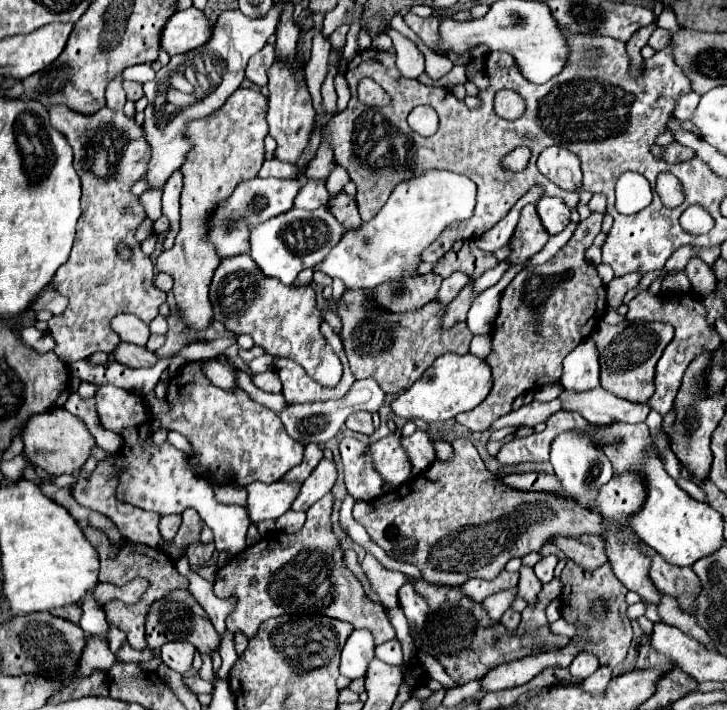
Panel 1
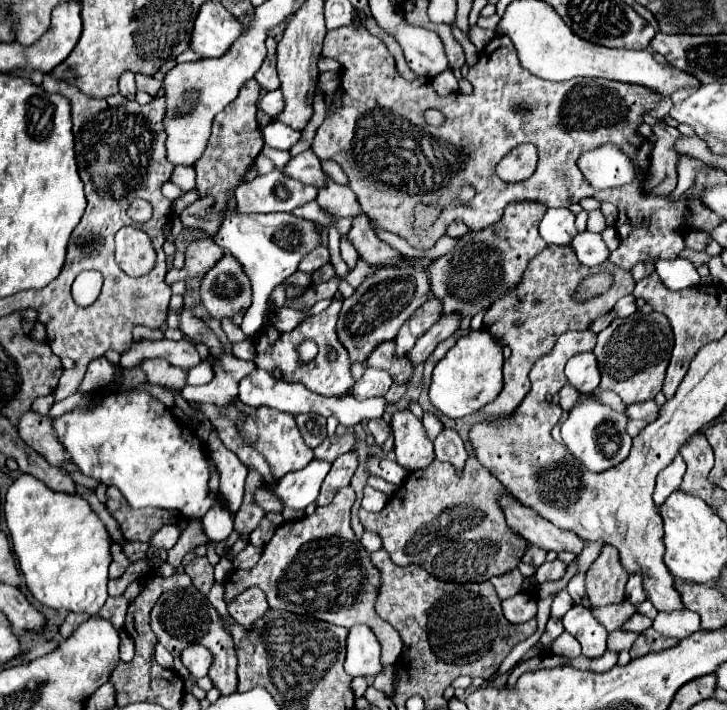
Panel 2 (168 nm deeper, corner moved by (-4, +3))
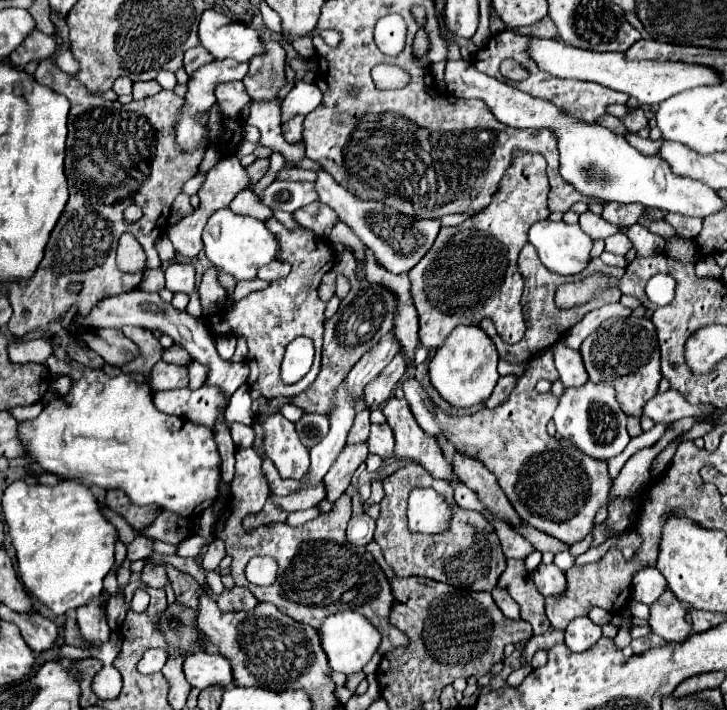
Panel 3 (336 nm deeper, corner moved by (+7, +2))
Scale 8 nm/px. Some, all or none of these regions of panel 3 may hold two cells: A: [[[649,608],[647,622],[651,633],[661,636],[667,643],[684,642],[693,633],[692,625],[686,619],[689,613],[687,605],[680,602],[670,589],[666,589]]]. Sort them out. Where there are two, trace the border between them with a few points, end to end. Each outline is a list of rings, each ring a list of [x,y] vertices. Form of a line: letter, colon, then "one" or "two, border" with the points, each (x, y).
A: one

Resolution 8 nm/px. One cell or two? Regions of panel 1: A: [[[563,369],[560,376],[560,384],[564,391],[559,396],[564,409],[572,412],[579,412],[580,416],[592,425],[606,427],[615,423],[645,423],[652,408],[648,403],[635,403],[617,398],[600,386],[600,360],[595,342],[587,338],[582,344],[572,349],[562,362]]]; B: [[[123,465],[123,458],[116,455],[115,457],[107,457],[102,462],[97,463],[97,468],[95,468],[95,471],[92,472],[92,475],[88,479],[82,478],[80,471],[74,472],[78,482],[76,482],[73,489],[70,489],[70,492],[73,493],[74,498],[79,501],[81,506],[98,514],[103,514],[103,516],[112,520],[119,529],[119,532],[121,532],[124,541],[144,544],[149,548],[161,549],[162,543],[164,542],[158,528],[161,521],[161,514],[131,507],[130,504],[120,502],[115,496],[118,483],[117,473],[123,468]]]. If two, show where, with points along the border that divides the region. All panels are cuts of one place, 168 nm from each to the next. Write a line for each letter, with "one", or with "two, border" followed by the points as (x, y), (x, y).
A: two, border (599, 386), (585, 391), (564, 390)
B: one

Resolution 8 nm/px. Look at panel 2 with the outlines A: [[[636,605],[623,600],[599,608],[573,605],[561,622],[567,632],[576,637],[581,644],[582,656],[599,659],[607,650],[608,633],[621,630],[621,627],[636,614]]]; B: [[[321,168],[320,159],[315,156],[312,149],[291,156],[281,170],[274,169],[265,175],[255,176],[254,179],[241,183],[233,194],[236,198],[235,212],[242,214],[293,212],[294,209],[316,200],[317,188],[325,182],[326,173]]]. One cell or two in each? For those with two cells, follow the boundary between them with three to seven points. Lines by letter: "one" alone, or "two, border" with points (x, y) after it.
A: two, border (592, 608), (590, 611), (592, 616), (608, 632)
B: two, border (279, 170), (287, 176), (307, 184), (312, 184), (316, 188)

